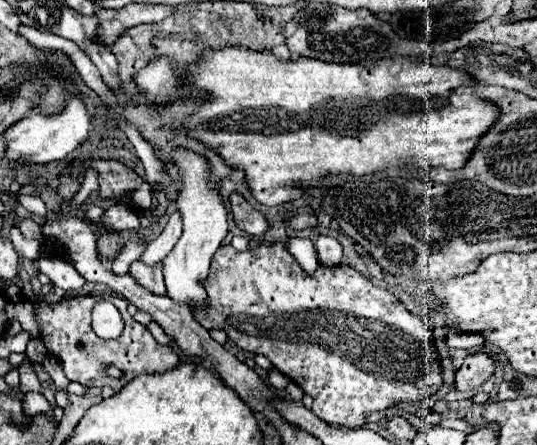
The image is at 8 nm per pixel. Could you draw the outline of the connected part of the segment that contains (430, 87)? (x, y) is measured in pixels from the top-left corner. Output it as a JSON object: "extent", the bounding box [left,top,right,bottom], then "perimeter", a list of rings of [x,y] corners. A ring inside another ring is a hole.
{"extent":[136,47,498,207],"perimeter":[[[226,47],[224,51],[206,51],[204,59],[198,63],[198,65],[192,65],[186,75],[180,75],[178,69],[174,69],[170,65],[168,59],[160,57],[160,59],[154,59],[148,67],[144,67],[140,73],[136,73],[136,83],[142,87],[142,93],[146,95],[146,99],[150,101],[168,101],[168,99],[174,99],[174,97],[188,97],[192,91],[190,91],[190,83],[196,85],[198,89],[202,89],[204,93],[210,93],[208,97],[208,103],[196,111],[188,121],[186,125],[192,129],[192,133],[208,147],[216,149],[224,159],[226,163],[230,163],[232,167],[236,169],[244,169],[246,171],[246,181],[254,193],[254,197],[272,207],[272,205],[280,205],[280,203],[286,203],[290,199],[298,199],[302,195],[304,189],[308,189],[310,185],[314,185],[316,179],[328,175],[328,173],[352,173],[352,175],[368,175],[368,173],[376,173],[376,171],[382,171],[382,169],[388,169],[388,167],[396,167],[396,165],[406,165],[406,163],[416,163],[420,167],[444,167],[444,169],[460,169],[464,167],[464,163],[470,159],[470,153],[472,149],[476,147],[480,135],[484,135],[494,119],[498,117],[498,109],[488,103],[488,101],[482,101],[480,97],[472,95],[472,79],[470,75],[464,75],[460,71],[454,71],[446,65],[428,65],[428,63],[422,63],[422,61],[416,61],[416,59],[410,59],[410,57],[394,57],[394,59],[382,59],[378,63],[370,63],[370,65],[362,65],[362,63],[344,63],[344,65],[338,65],[338,63],[324,63],[324,61],[316,61],[316,59],[296,59],[296,61],[278,61],[272,53],[268,51],[262,51],[262,53],[256,53],[256,51],[250,51],[250,49],[244,49],[244,47]]]}

